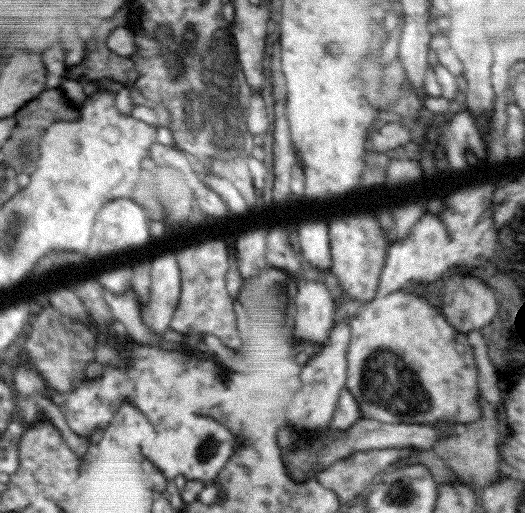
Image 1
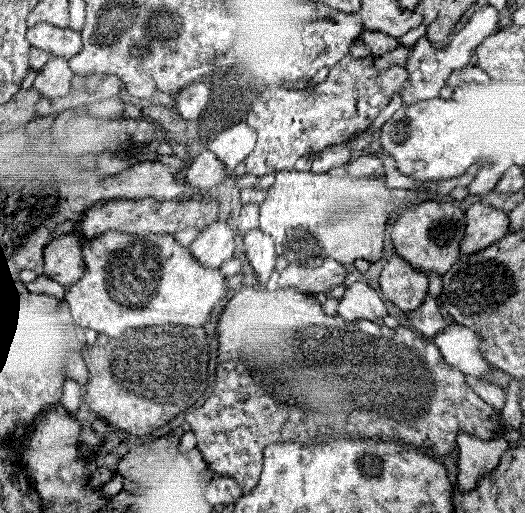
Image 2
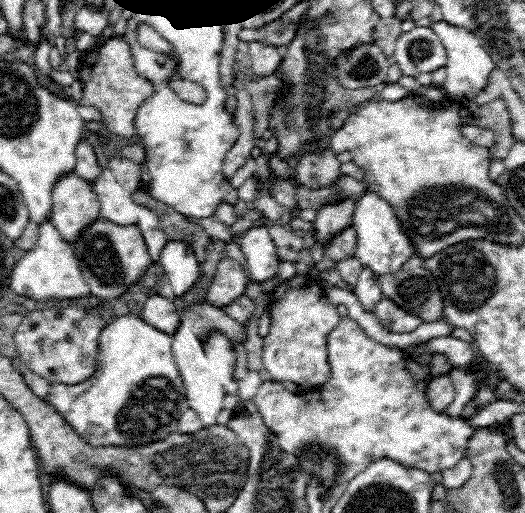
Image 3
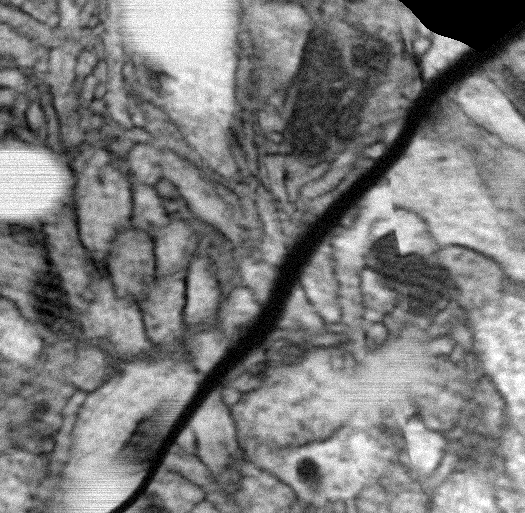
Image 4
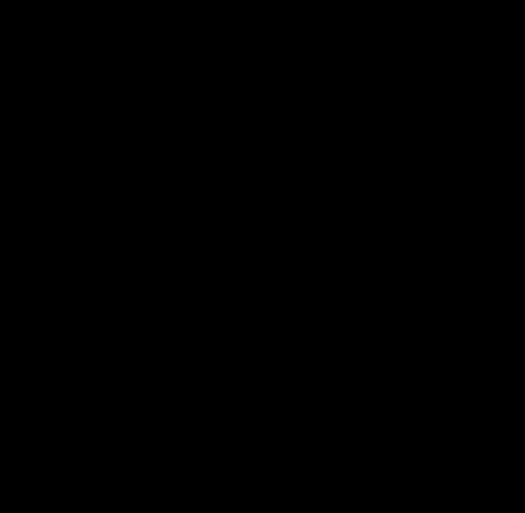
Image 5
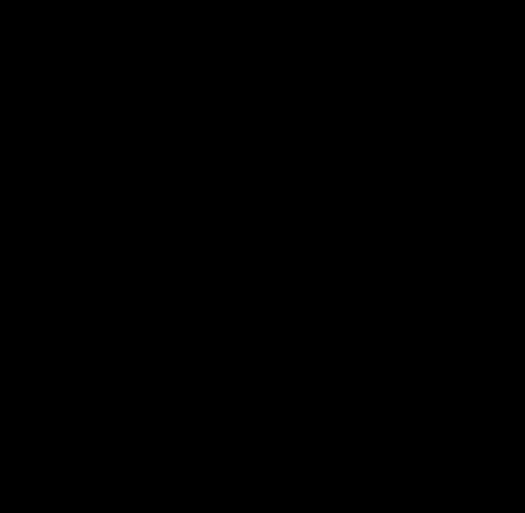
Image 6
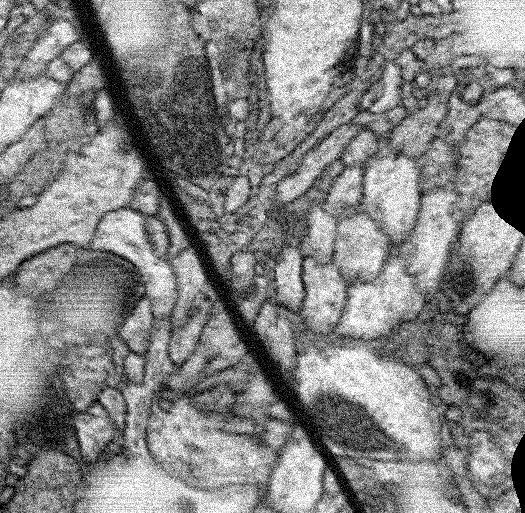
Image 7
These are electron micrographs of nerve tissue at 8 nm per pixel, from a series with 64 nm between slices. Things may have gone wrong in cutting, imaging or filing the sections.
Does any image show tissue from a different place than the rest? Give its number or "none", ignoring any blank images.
2

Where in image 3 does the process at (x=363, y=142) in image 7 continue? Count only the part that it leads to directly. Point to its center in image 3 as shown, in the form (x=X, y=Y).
(x=127, y=175)

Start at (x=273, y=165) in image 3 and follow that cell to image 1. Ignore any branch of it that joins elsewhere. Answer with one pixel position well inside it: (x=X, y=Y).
(x=239, y=174)

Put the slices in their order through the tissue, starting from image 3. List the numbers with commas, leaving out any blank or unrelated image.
3, 1, 4, 7

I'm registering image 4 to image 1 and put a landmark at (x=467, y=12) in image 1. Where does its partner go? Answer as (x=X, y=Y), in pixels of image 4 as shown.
(x=71, y=9)

